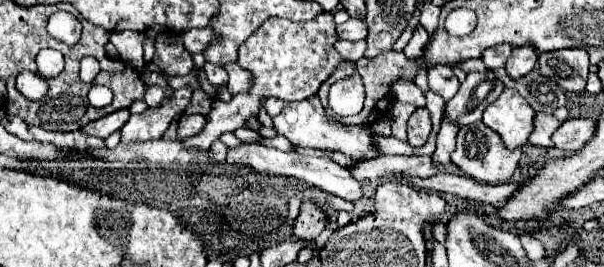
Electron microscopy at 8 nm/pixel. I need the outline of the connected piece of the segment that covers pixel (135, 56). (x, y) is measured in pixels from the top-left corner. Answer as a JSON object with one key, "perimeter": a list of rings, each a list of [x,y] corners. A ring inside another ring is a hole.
{"perimeter":[[[114,31],[110,41],[116,45],[116,49],[120,51],[120,59],[128,65],[132,65],[134,69],[142,69],[146,65],[144,57],[142,57],[142,41],[144,41],[144,33],[136,33],[136,31]]]}

